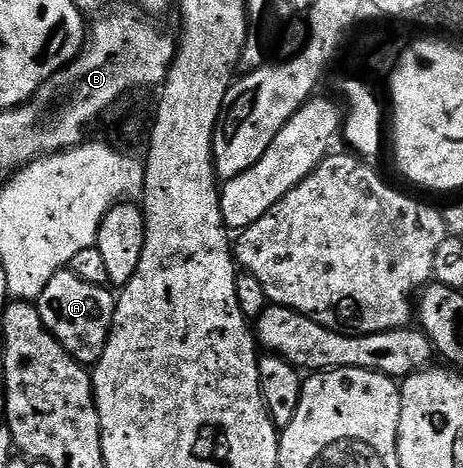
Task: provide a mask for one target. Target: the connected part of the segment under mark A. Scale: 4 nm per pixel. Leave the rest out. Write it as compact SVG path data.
M71 269L59 270L37 299L45 328L84 368L94 367L107 346L115 315L116 295L107 286L85 284Z

